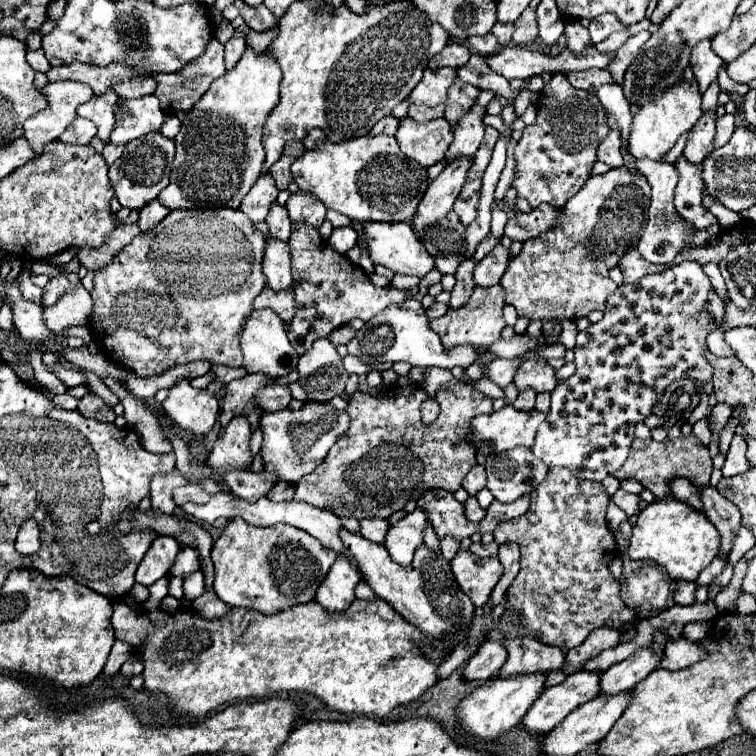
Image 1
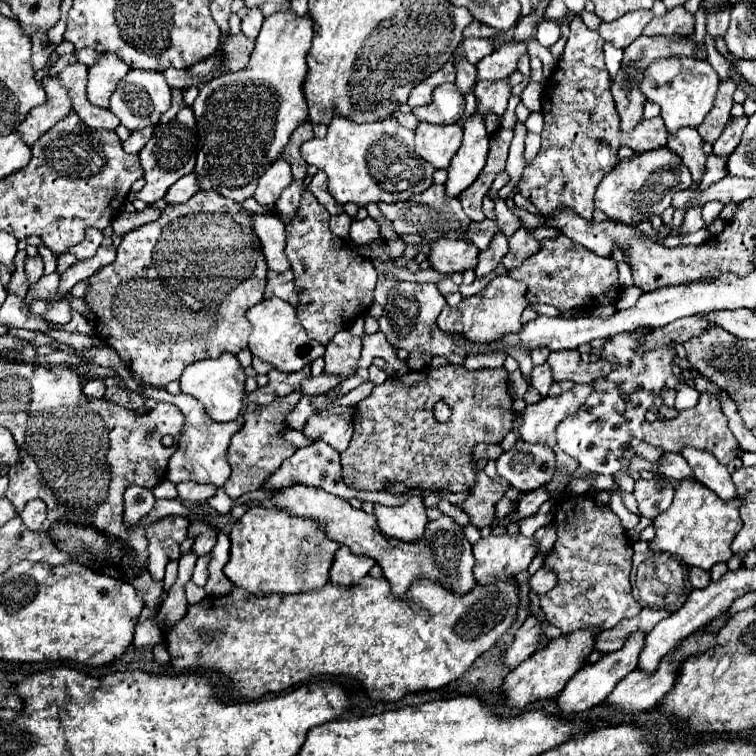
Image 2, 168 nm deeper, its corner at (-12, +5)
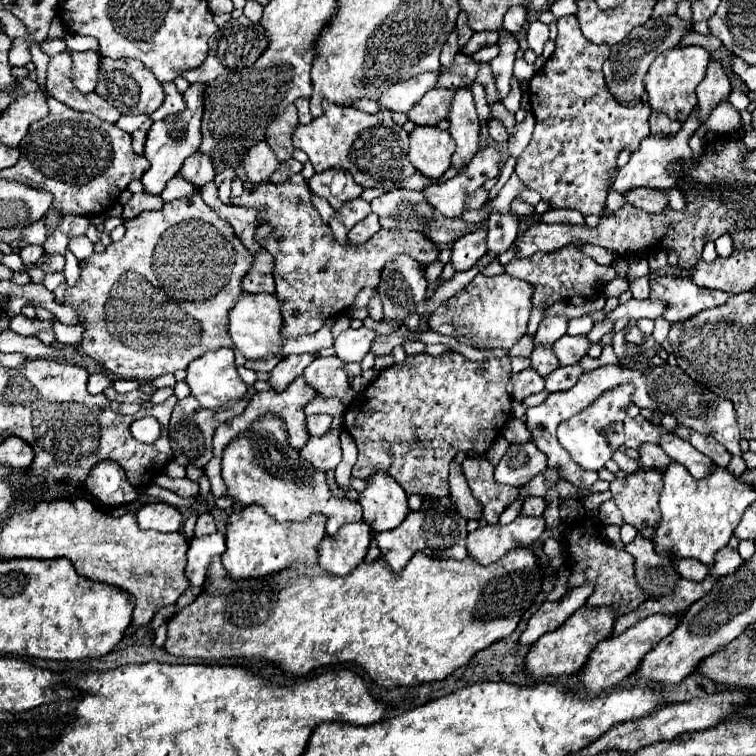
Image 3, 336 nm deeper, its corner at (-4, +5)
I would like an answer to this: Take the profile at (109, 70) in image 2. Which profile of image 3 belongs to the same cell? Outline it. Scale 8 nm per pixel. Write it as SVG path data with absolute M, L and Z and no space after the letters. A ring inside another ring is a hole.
M74 52L72 54L72 76L74 76L74 86L82 94L94 92L98 84L98 72L100 72L100 54L98 52Z

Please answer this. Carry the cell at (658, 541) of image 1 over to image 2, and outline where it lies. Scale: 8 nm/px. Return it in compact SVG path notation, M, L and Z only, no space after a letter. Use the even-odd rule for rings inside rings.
M680 480L674 494L674 502L666 512L656 516L654 520L656 538L650 542L652 552L668 552L680 558L684 564L700 566L704 570L710 570L718 562L728 562L732 556L730 544L742 528L742 504L744 500L738 496L732 500L720 500L712 490L704 488L704 484L700 484L698 480Z

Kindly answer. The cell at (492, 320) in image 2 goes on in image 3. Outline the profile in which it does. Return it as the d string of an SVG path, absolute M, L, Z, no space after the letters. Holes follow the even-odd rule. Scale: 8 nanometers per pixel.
M478 274L464 290L456 292L436 312L428 316L430 330L454 336L458 342L474 348L512 348L524 334L532 310L532 286L508 274L482 276Z

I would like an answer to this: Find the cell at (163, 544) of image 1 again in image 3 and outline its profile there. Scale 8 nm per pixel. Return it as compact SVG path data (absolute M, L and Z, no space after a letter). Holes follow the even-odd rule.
M154 502L146 504L138 514L138 526L142 530L158 530L158 532L178 532L182 528L182 514L178 508L164 504L164 502Z

